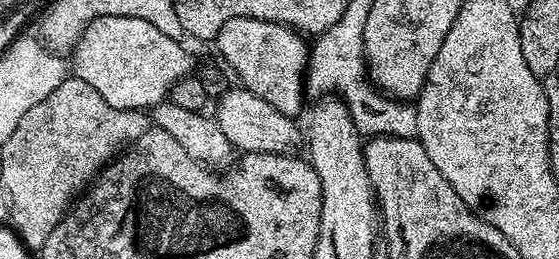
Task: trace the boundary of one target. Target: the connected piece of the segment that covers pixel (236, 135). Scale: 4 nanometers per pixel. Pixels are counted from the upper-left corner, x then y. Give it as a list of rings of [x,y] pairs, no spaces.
[[[245,88],[230,90],[218,102],[218,114],[216,121],[228,136],[228,140],[234,145],[235,151],[247,154],[294,154],[297,146],[303,141],[304,134],[293,117],[284,112],[276,112],[268,100],[260,100]]]

